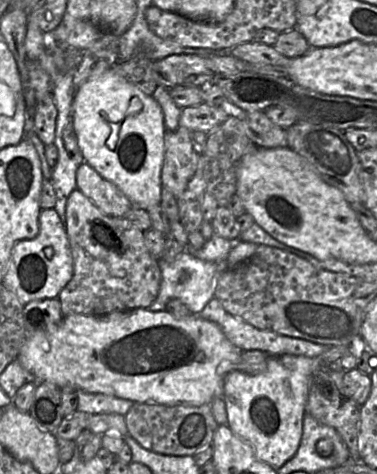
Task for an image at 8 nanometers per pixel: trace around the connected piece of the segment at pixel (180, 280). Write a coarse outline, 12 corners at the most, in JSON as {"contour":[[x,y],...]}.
{"contour":[[187,251],[158,260],[161,285],[150,311],[171,299],[200,314],[225,264]]}

